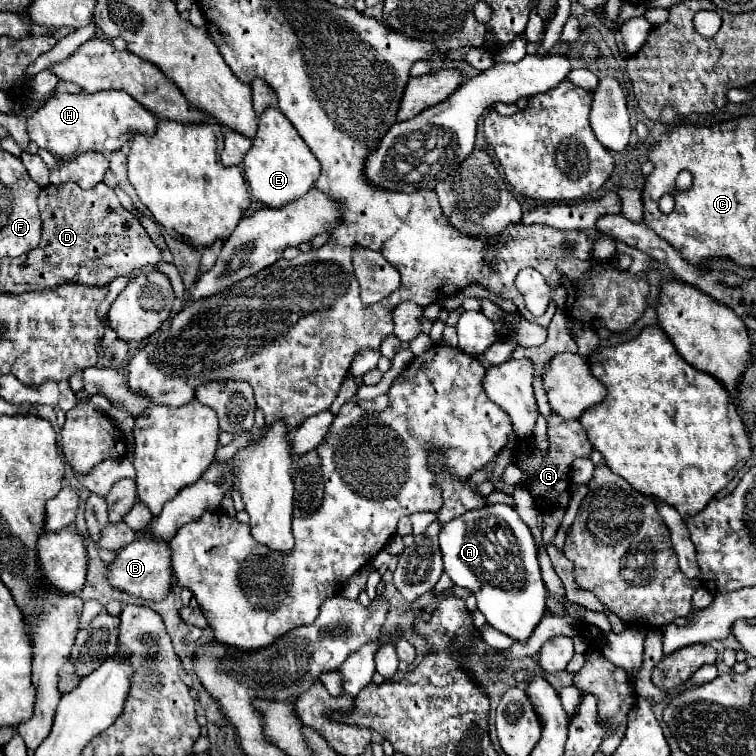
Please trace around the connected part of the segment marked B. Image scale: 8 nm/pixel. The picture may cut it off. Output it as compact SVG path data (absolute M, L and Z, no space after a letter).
M137 538L135 542L131 542L129 546L117 552L113 564L109 564L107 578L115 588L127 594L153 600L153 602L163 600L169 594L169 590L175 586L175 572L171 568L169 544L165 544L163 540L153 540L153 538Z

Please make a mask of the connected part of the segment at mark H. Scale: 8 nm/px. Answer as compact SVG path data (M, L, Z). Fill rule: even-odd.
M101 90L95 94L67 94L57 92L43 108L39 108L27 120L27 132L31 142L49 150L57 158L73 158L87 150L115 152L121 150L135 134L153 136L157 130L157 116L133 100L127 92Z

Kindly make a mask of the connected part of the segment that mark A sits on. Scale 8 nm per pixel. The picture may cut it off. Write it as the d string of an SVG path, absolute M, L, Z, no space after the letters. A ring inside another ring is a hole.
M487 504L479 510L469 510L463 516L453 518L451 522L441 526L439 542L441 542L445 572L451 576L455 586L469 588L475 594L477 608L487 618L487 622L493 628L511 636L513 640L519 640L519 642L527 640L545 614L547 588L541 580L533 534L529 526L519 518L515 508L509 504Z

